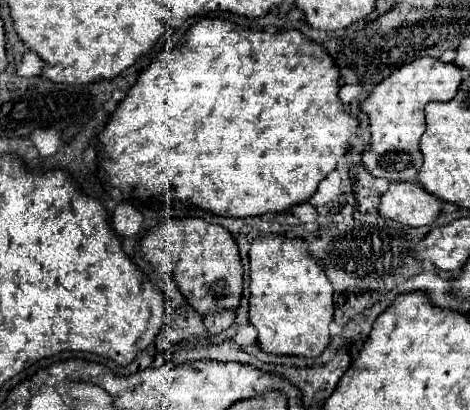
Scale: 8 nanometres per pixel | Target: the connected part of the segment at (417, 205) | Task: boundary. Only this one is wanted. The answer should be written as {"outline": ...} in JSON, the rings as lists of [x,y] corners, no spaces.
{"outline":[[[396,182],[380,196],[378,214],[388,220],[396,220],[404,226],[426,226],[440,214],[442,202],[434,202],[430,194],[418,190],[418,182]]]}

